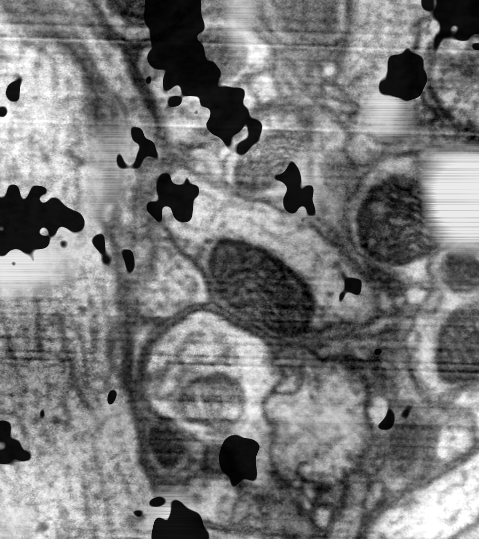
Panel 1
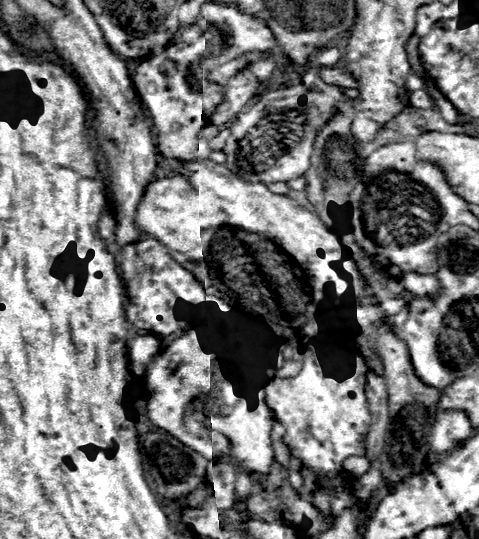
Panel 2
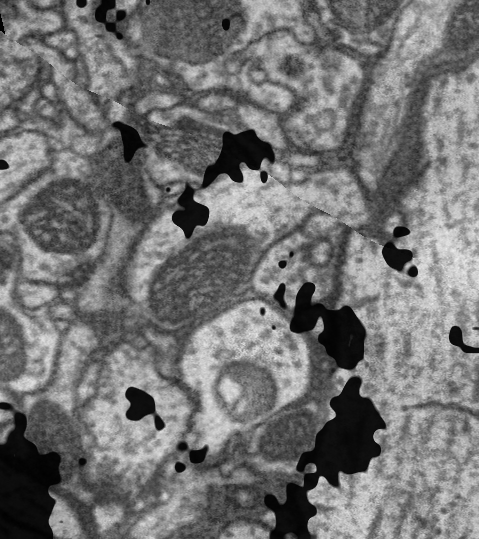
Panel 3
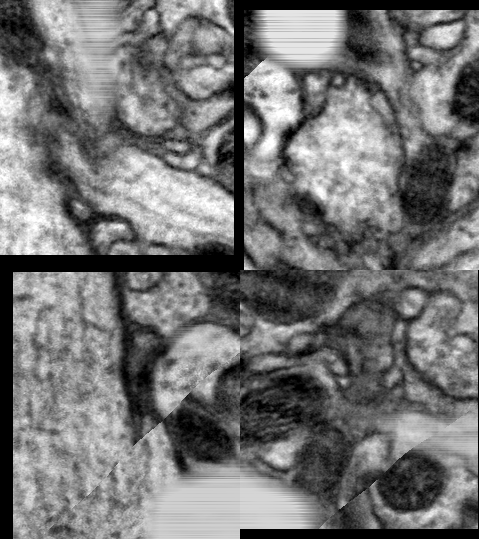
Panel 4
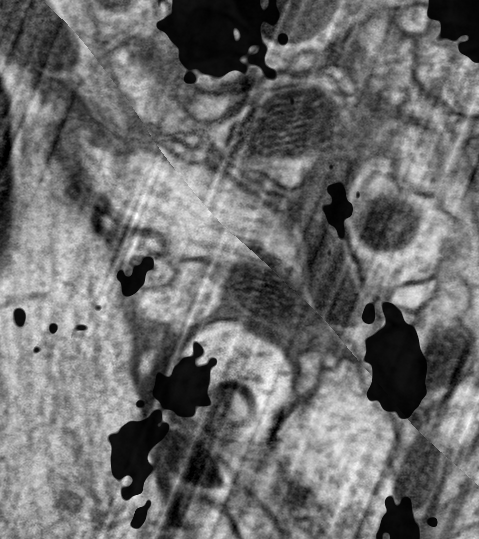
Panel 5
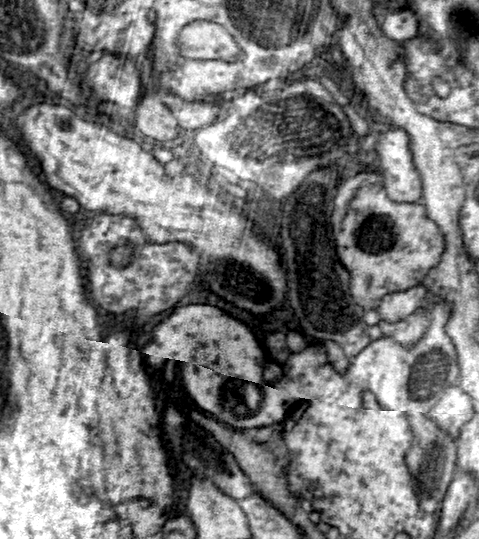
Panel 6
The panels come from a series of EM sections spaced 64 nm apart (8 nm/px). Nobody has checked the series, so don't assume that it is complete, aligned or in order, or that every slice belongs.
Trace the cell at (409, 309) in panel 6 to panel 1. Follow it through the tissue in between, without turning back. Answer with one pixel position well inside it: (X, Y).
(416, 295)

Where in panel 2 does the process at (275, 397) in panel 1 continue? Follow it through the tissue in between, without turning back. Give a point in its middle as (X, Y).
(326, 417)

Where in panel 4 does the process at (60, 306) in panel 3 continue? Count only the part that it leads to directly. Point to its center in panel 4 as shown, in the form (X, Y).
(428, 56)

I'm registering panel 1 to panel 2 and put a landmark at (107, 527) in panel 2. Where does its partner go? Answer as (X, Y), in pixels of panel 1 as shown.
(106, 512)

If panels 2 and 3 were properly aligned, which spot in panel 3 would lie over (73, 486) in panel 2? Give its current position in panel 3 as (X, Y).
(389, 460)

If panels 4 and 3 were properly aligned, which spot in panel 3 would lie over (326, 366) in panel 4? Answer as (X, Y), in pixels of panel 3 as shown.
(152, 106)

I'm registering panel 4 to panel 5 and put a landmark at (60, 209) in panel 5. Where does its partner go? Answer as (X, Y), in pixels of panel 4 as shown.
(29, 194)

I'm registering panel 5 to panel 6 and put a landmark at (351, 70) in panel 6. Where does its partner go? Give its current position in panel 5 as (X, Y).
(362, 61)

